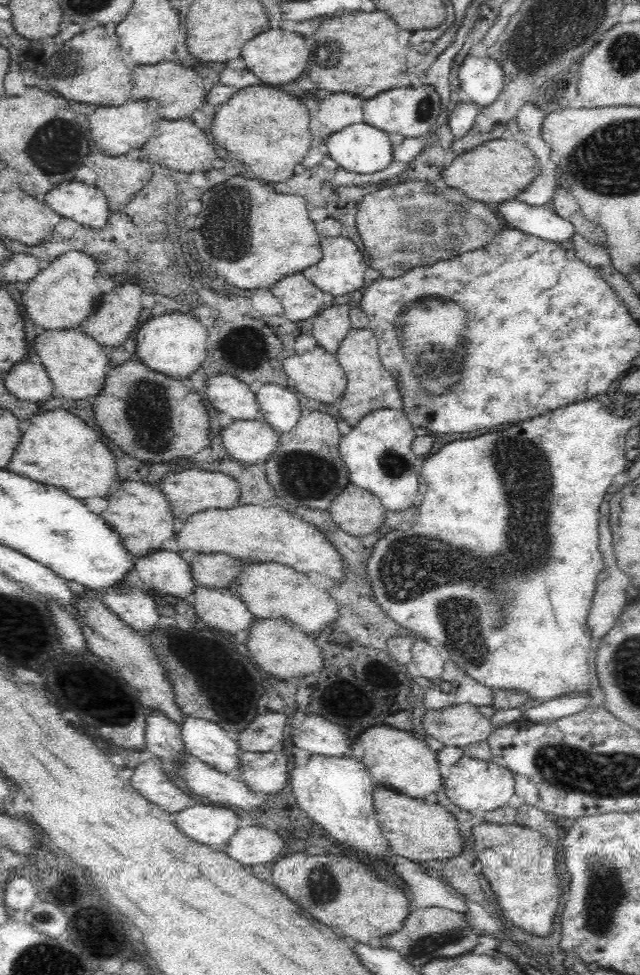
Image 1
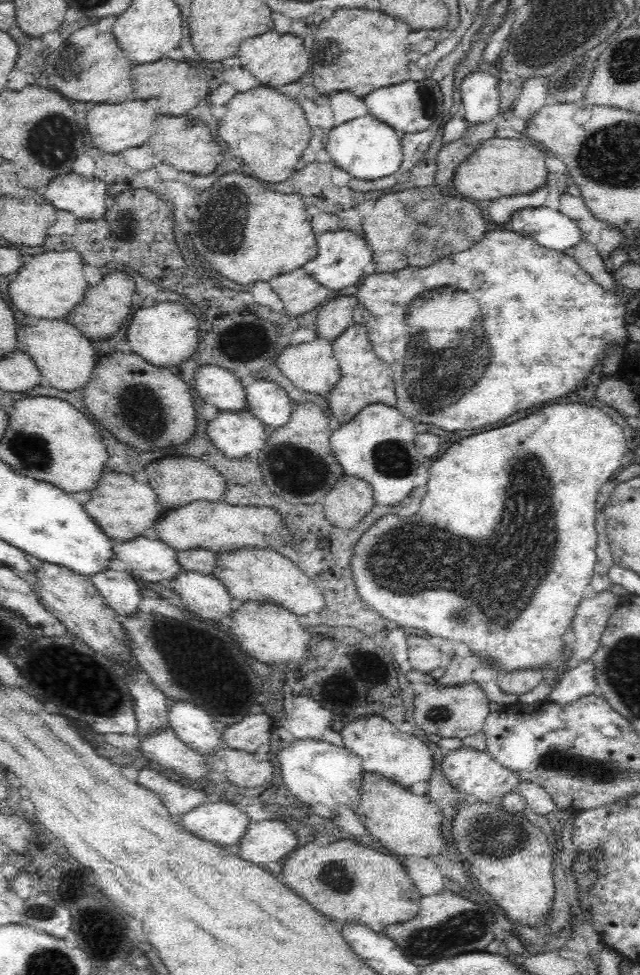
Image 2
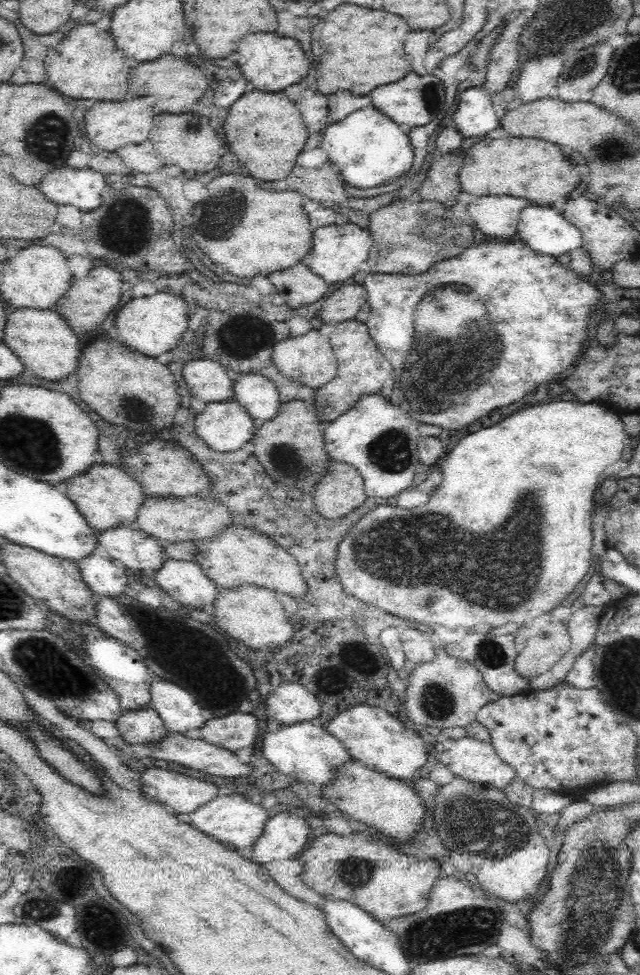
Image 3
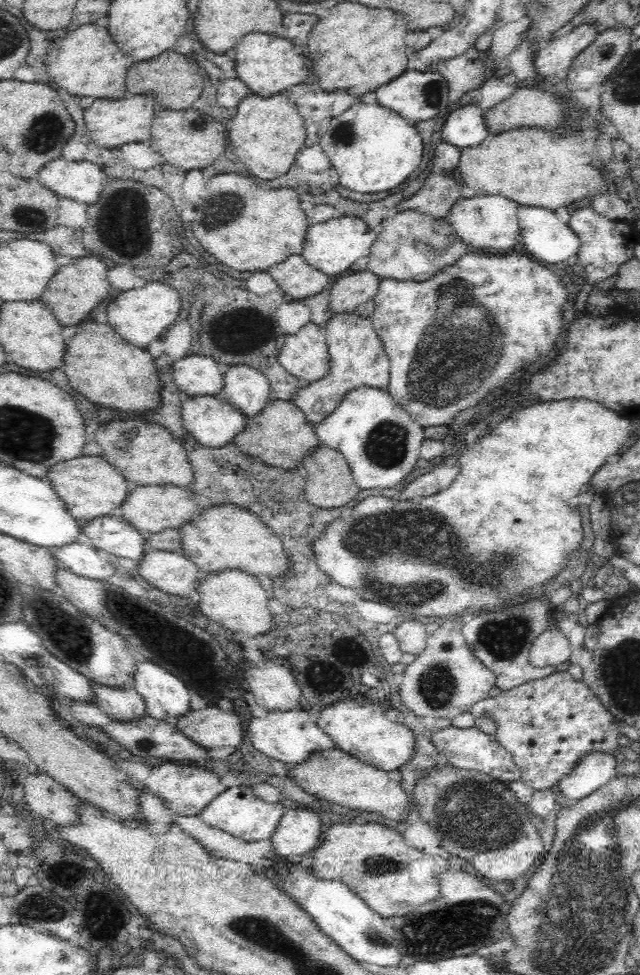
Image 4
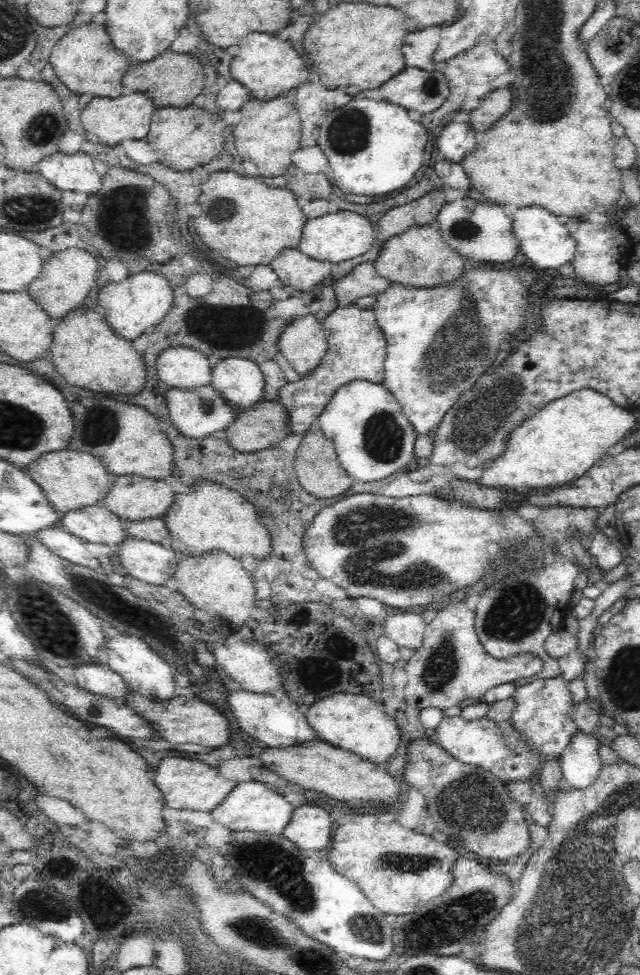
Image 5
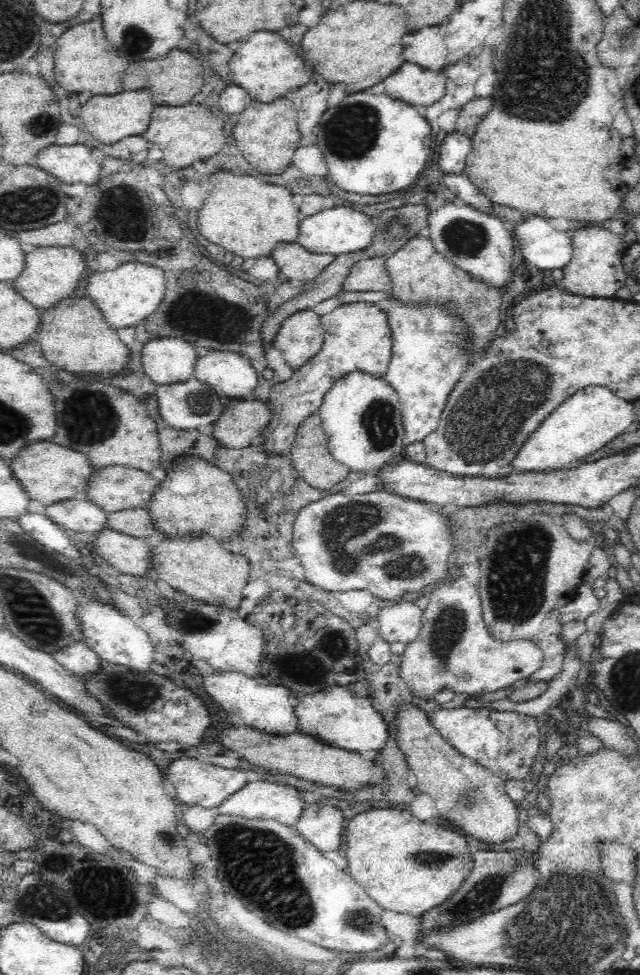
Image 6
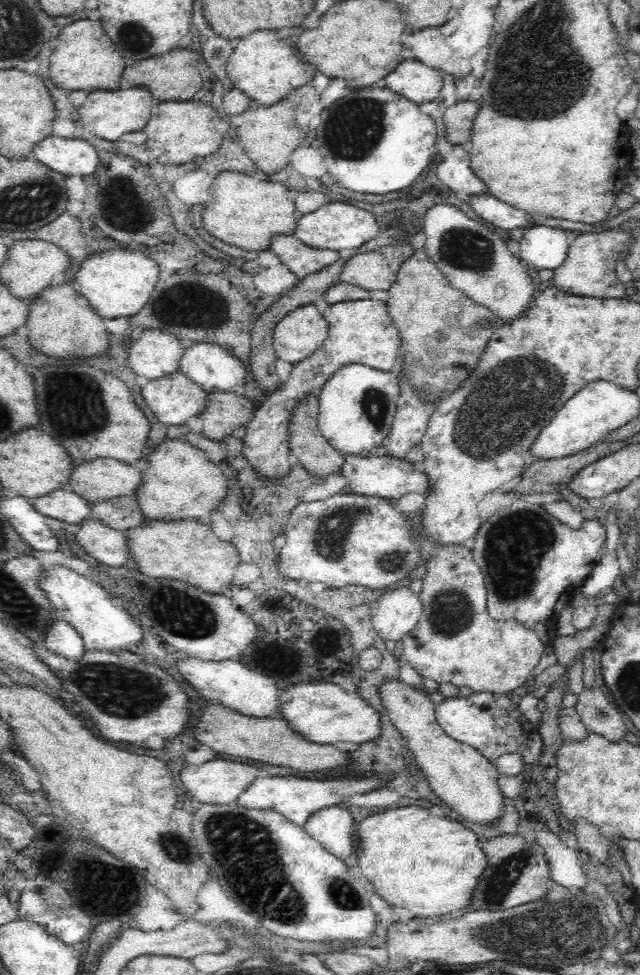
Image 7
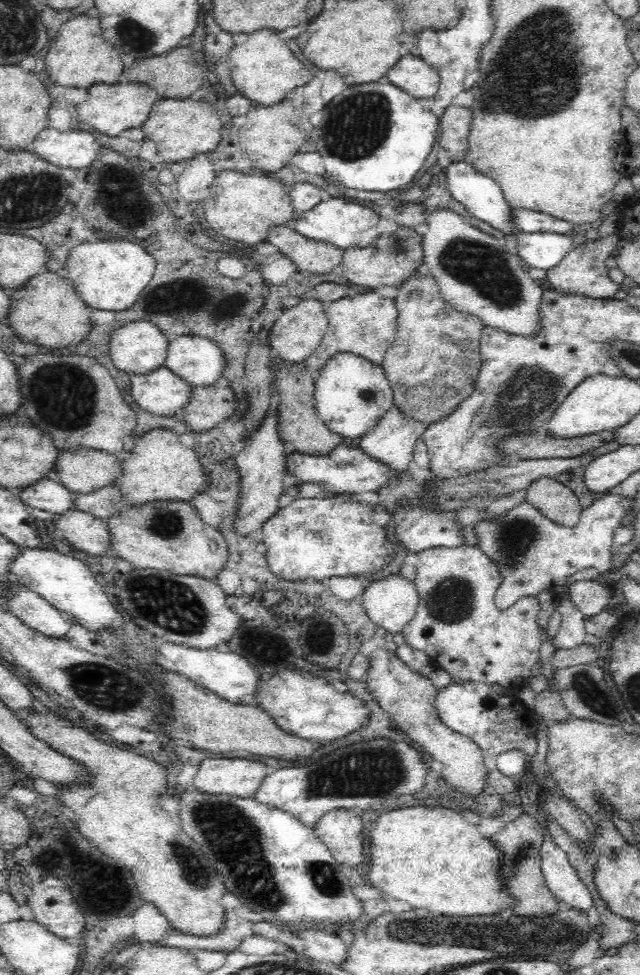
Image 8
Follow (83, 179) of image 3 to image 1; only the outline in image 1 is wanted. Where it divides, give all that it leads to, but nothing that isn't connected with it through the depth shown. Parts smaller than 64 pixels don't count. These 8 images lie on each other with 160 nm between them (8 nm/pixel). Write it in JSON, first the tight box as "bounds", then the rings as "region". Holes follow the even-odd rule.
{"bounds":[43,180,111,228],"region":[[[76,180],[50,189],[43,201],[61,217],[72,219],[85,228],[104,228],[111,215],[100,189]]]}

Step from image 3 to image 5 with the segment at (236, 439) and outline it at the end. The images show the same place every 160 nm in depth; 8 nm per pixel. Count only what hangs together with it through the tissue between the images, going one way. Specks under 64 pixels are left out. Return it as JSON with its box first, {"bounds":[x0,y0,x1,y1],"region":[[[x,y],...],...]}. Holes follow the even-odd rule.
{"bounds":[167,385,238,439],"region":[[[212,385],[193,389],[171,388],[167,392],[167,407],[175,427],[190,439],[222,436],[226,428],[238,418],[236,408],[224,400]]]}

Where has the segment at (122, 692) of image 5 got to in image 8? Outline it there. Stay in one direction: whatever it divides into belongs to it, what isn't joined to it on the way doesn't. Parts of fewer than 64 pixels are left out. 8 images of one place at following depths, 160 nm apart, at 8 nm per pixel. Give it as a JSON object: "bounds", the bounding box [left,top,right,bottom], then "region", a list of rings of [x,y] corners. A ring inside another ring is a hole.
{"bounds":[2,583,71,640],"region":[[[18,583],[11,586],[9,601],[2,602],[5,607],[28,626],[42,635],[65,640],[71,624],[66,622],[56,608],[38,596],[33,590],[23,587]]]}

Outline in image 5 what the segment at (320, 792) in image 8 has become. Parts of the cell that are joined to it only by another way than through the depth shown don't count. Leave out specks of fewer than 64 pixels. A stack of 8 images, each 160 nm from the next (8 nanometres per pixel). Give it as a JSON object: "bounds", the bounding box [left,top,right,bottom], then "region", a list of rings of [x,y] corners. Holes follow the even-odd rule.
{"bounds":[209,781,295,835],"region":[[[250,781],[236,783],[224,800],[209,813],[214,821],[232,832],[250,831],[280,835],[294,809],[295,807],[284,799],[284,792],[277,793],[267,786],[267,782]]]}

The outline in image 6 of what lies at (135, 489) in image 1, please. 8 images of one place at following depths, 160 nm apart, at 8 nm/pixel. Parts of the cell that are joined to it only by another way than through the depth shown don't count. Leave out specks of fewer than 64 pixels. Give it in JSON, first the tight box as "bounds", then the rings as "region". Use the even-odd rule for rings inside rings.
{"bounds":[8,440,95,507],"region":[[[52,440],[36,441],[24,447],[8,465],[30,499],[44,503],[47,507],[66,500],[85,498],[95,471],[85,454],[64,448]]]}

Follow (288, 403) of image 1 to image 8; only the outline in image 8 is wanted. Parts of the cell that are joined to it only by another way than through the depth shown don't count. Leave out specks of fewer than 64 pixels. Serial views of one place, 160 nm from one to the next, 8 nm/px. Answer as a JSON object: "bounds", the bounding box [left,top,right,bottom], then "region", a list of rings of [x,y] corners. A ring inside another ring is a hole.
{"bounds":[164,335,225,387],"region":[[[182,335],[169,341],[164,366],[193,387],[223,382],[225,356],[220,347],[209,338]]]}

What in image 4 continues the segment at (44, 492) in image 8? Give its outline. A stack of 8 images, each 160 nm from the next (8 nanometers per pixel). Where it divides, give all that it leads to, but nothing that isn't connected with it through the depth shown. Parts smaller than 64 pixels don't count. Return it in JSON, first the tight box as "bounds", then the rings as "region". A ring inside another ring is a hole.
{"bounds":[81,513,149,560],"region":[[[119,513],[101,516],[81,524],[81,532],[92,539],[97,551],[104,550],[119,558],[140,560],[149,549],[145,535]]]}

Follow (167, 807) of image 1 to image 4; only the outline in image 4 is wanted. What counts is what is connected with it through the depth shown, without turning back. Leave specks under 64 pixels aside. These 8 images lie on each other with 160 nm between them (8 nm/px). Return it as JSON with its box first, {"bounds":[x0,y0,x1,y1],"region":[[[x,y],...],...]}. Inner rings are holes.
{"bounds":[145,761,227,816],"region":[[[166,761],[156,764],[150,772],[151,776],[145,782],[149,791],[164,798],[171,805],[171,808],[182,816],[198,815],[198,812],[204,810],[204,807],[210,804],[213,798],[227,789],[220,782],[220,777],[217,774],[198,769],[198,765]]]}

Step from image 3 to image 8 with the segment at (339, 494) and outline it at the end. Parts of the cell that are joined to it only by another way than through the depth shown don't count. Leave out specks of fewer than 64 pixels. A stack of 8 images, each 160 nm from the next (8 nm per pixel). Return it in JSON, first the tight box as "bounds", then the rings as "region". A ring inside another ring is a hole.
{"bounds":[271,365,345,456],"region":[[[276,365],[271,388],[280,392],[276,408],[279,418],[279,435],[284,443],[290,442],[293,444],[293,452],[310,456],[329,455],[337,446],[345,443],[340,435],[335,435],[320,421],[315,407],[315,378],[304,367],[298,368],[294,365],[290,373],[280,371]]]}

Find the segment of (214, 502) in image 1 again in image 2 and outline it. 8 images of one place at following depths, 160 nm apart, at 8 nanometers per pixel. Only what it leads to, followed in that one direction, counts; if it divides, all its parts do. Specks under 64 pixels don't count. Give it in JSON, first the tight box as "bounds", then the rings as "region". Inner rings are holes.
{"bounds":[146,457,228,511],"region":[[[166,457],[146,468],[149,474],[149,486],[158,495],[161,511],[180,510],[192,502],[220,502],[228,492],[228,482],[215,468],[194,457]]]}

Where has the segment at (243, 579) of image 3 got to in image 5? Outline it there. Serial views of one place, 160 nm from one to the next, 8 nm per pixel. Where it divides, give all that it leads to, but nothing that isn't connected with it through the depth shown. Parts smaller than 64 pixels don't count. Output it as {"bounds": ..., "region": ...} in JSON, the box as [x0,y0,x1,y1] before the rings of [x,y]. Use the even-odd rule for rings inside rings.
{"bounds":[165,482,274,560],"region":[[[202,482],[192,494],[176,494],[174,504],[165,514],[165,523],[173,541],[172,547],[180,556],[197,557],[220,551],[234,559],[252,556],[255,560],[262,560],[274,550],[270,532],[255,507],[238,492],[217,484]]]}

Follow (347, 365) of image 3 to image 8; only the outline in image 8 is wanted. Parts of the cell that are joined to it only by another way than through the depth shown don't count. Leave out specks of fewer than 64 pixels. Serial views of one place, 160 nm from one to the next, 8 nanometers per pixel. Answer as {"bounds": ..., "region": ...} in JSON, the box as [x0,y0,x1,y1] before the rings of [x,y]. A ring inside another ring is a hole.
{"bounds":[233,290,398,537],"region":[[[370,290],[363,295],[344,297],[331,303],[325,313],[329,327],[318,348],[303,361],[306,371],[318,373],[326,361],[338,353],[356,354],[378,366],[383,363],[385,352],[395,341],[397,331],[398,311],[393,298],[384,298]],[[276,409],[266,412],[260,426],[256,430],[252,430],[252,434],[248,434],[248,437],[243,438],[243,448],[235,456],[242,492],[239,494],[240,512],[237,513],[233,526],[237,533],[244,537],[252,532],[259,532],[263,524],[279,512],[278,501],[281,493],[284,492],[283,481],[288,475],[288,454],[283,450],[284,442],[278,432],[278,423]]]}

